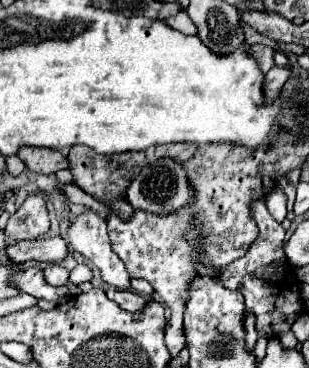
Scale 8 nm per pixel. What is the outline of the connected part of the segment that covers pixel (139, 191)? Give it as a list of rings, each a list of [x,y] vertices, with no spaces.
[[[157,160],[153,164],[153,168],[141,168],[141,172],[133,178],[133,182],[129,184],[127,192],[125,192],[125,200],[135,208],[135,210],[143,210],[143,212],[153,212],[159,216],[171,214],[187,204],[193,202],[193,184],[189,182],[189,176],[185,174],[181,162],[175,160]]]

